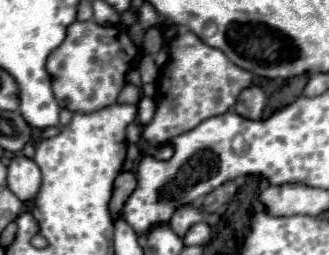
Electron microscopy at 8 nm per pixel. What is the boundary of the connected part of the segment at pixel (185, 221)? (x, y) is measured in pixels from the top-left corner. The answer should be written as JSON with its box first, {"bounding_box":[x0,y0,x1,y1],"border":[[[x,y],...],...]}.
{"bounding_box":[170,206,204,238],"border":[[[188,206],[188,208],[180,208],[180,212],[176,212],[176,214],[172,216],[170,226],[172,226],[172,230],[174,230],[180,238],[184,238],[186,232],[188,232],[188,228],[194,226],[194,224],[198,224],[198,222],[202,222],[202,218],[204,218],[204,216],[202,216],[200,208]]]}

